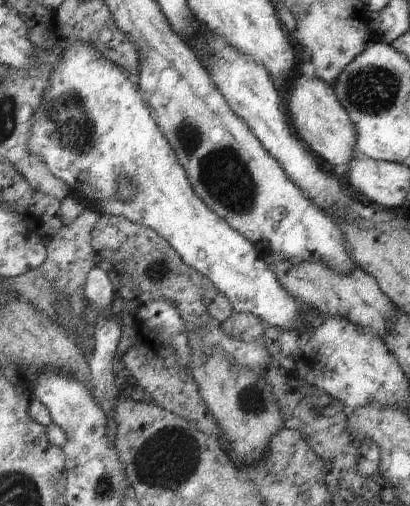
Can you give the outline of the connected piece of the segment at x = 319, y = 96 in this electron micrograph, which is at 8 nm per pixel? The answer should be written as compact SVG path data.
M300 75L291 78L292 86L288 92L287 115L296 129L296 134L320 158L330 162L339 171L355 156L353 146L356 140L355 124L347 110L338 102L334 89L321 78Z

